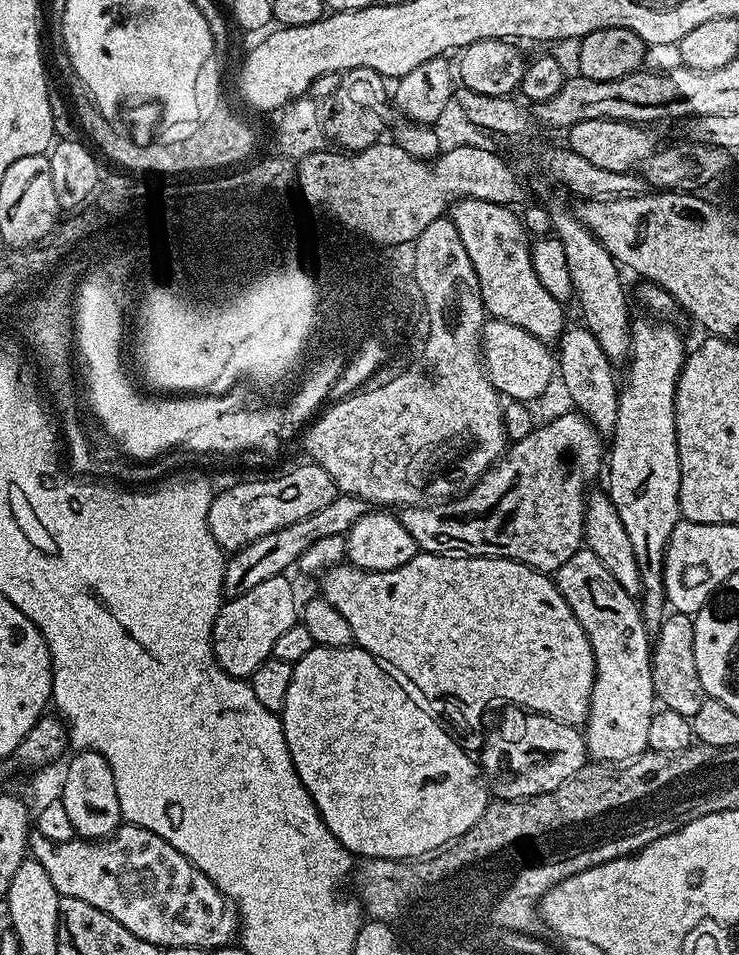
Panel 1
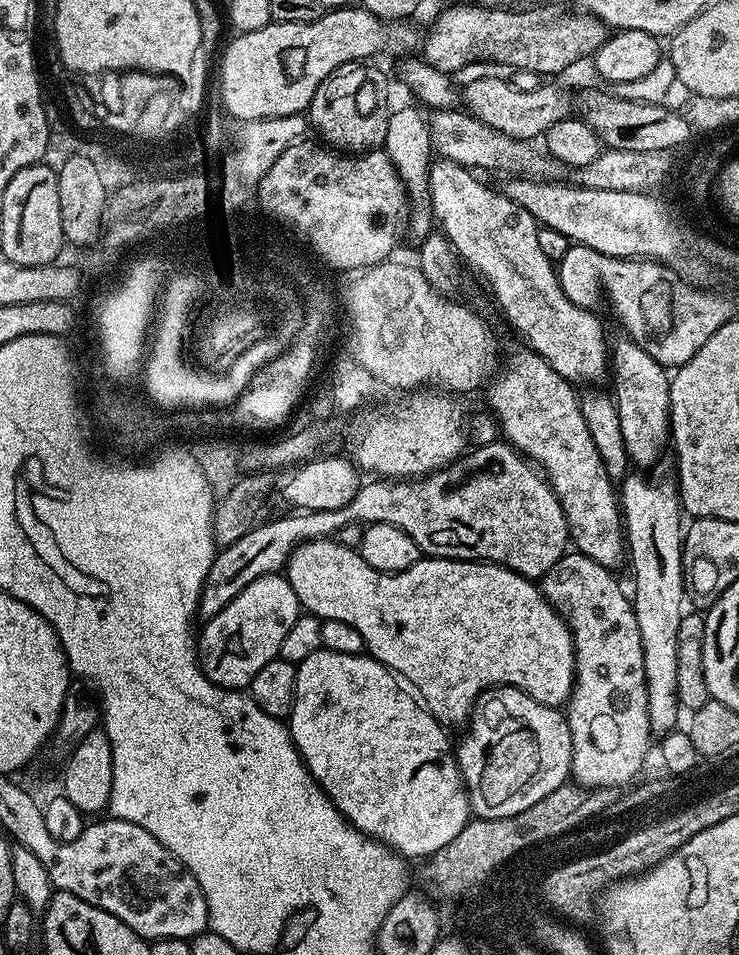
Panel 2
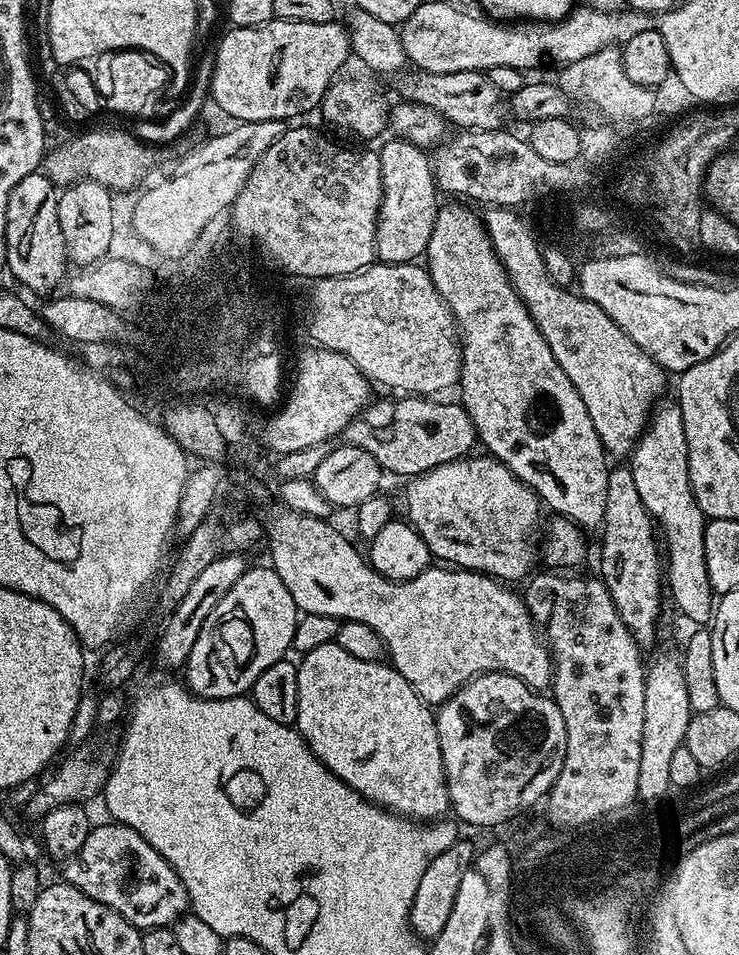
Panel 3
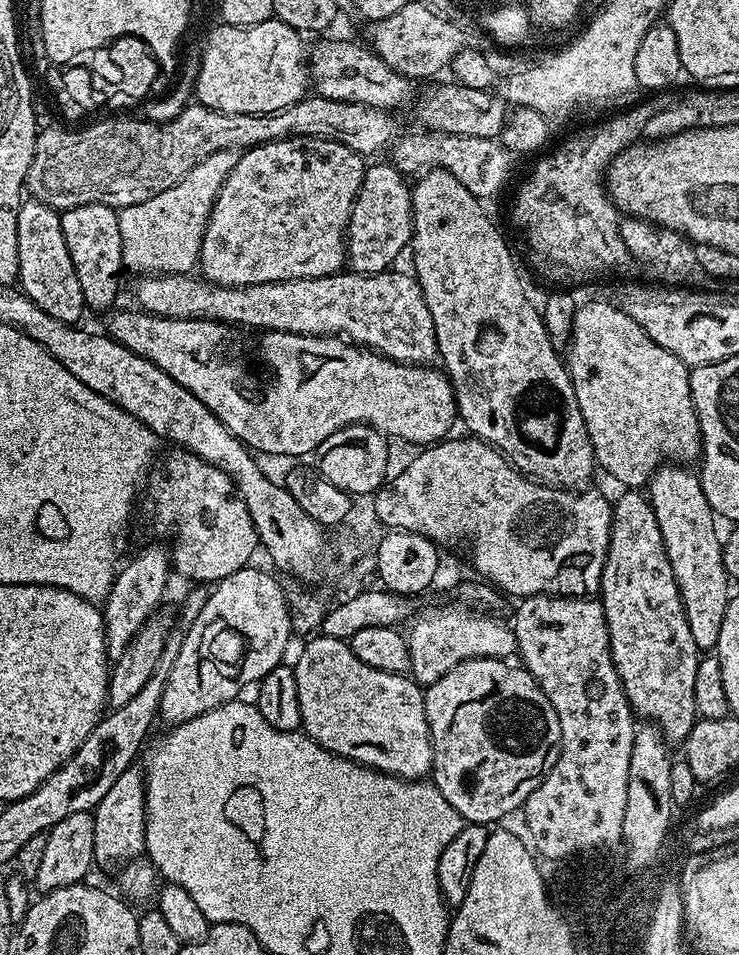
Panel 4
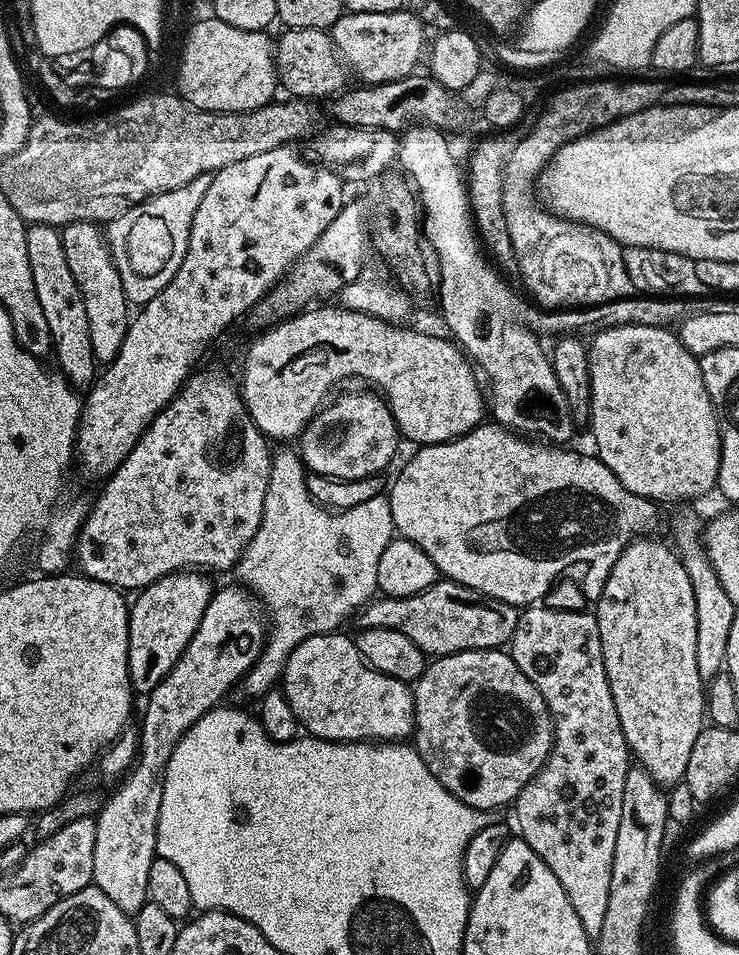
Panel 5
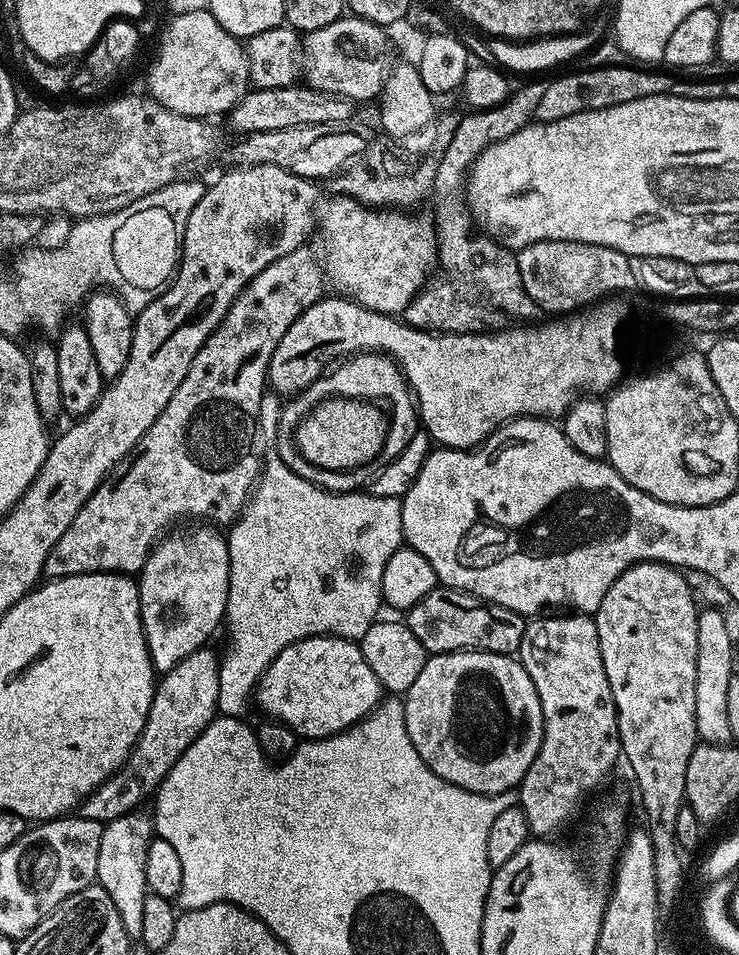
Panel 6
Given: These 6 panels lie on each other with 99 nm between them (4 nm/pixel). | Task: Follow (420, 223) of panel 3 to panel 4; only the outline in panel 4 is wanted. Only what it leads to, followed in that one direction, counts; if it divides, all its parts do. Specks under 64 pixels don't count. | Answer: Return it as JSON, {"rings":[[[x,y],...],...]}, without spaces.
{"rings":[[[391,162],[369,163],[348,219],[346,264],[351,271],[386,272],[412,243],[412,188]]]}

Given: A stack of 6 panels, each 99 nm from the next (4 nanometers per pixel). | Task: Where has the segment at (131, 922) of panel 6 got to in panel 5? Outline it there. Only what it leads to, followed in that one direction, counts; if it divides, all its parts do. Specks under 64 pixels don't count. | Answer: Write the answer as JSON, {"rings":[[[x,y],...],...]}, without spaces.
{"rings":[[[224,588],[213,591],[212,601],[206,606],[206,614],[202,614],[202,622],[198,622],[198,630],[194,630],[194,638],[186,646],[186,650],[178,658],[176,665],[158,682],[154,691],[147,693],[148,705],[144,708],[144,721],[138,724],[138,755],[130,771],[119,781],[120,786],[112,797],[103,801],[102,807],[95,817],[96,833],[94,834],[94,874],[92,884],[118,910],[134,914],[149,903],[148,883],[150,882],[150,866],[156,861],[156,831],[158,818],[162,810],[162,790],[166,766],[170,762],[170,754],[174,754],[174,746],[210,709],[217,707],[220,700],[231,688],[235,689],[245,674],[256,664],[257,658],[264,651],[266,639],[266,616],[262,605],[247,588]]]}

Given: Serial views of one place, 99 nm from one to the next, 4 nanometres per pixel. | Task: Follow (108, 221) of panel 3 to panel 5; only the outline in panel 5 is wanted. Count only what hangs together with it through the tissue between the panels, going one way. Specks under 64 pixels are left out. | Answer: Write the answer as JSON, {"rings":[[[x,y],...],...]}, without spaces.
{"rings":[[[79,220],[63,225],[60,237],[66,262],[70,262],[70,274],[74,274],[74,282],[78,282],[78,290],[82,290],[82,302],[86,302],[86,319],[90,322],[90,346],[97,361],[110,362],[120,353],[122,342],[126,338],[130,323],[130,301],[124,292],[116,264],[112,261],[105,229],[91,220]]]}

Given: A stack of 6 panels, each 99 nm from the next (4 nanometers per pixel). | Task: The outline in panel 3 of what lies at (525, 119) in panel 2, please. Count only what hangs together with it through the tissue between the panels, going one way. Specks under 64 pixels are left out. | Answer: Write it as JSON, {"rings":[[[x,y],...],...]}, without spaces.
{"rings":[[[416,70],[410,74],[400,84],[401,101],[430,106],[449,125],[457,124],[455,127],[460,130],[494,131],[505,127],[506,104],[491,75],[470,70],[446,74]]]}

